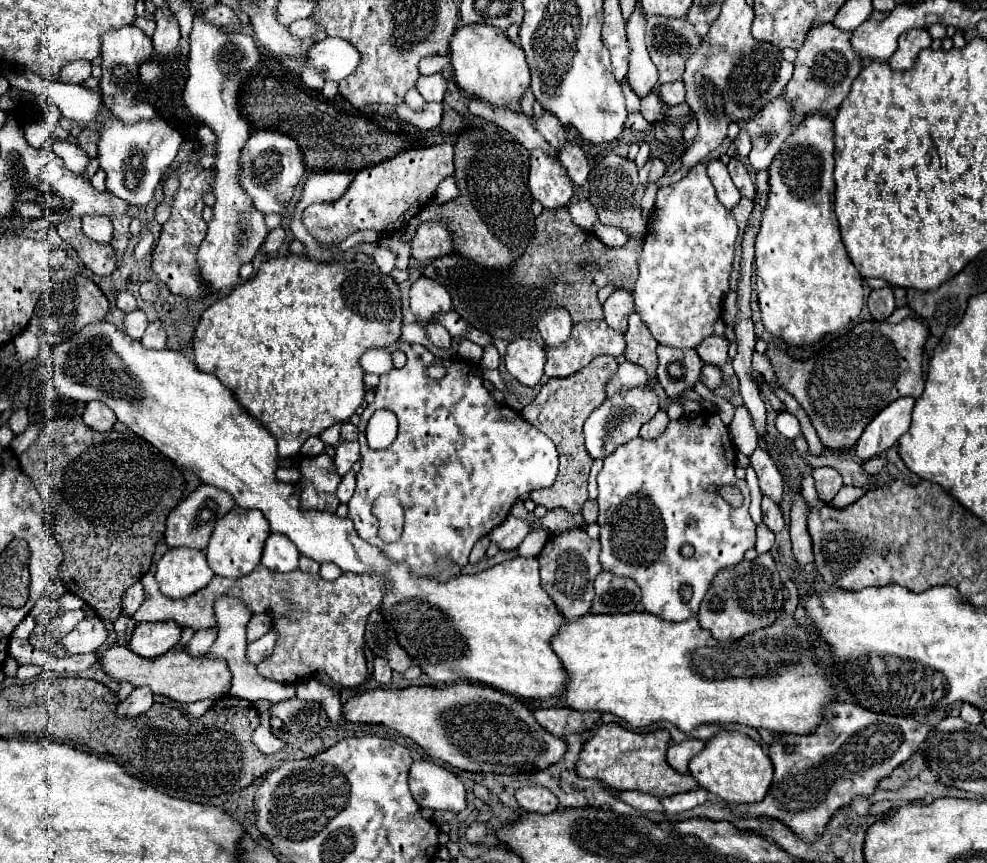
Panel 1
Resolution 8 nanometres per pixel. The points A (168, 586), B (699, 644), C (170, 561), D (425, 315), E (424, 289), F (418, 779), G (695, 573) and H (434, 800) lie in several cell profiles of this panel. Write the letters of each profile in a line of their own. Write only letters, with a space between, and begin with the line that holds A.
A C
B
D E
F H
G

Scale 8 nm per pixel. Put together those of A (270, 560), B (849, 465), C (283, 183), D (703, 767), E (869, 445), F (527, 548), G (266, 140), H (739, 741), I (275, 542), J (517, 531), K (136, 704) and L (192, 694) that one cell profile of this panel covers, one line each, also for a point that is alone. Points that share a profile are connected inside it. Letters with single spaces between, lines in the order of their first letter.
A I
B
C G
D H
E
F
J
K
L

